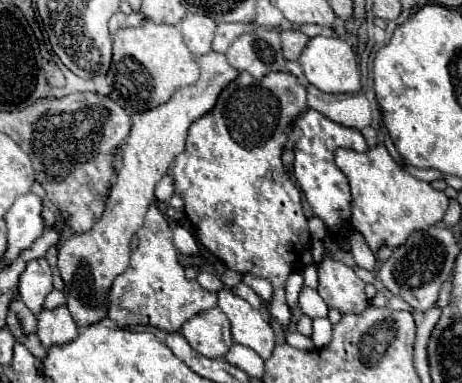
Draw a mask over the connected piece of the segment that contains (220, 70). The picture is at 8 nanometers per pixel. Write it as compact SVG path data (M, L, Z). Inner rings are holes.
M210 51L198 57L200 79L184 89L178 89L168 103L144 113L132 113L132 131L124 143L124 161L112 179L106 197L106 209L96 225L80 235L70 235L58 249L58 271L64 279L66 307L78 327L88 327L102 321L108 313L108 293L112 281L130 265L130 239L140 229L148 205L154 201L156 183L168 173L176 155L184 151L188 127L210 113L222 89L238 77L238 71L228 65L222 53Z

